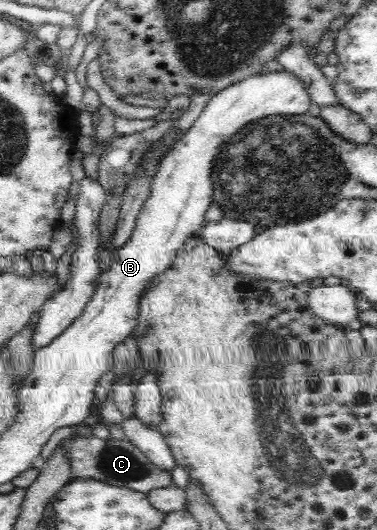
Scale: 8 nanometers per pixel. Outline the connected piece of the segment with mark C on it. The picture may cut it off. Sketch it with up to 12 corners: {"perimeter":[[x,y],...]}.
{"perimeter":[[65,439],[71,477],[149,495],[174,485],[124,440]]}

